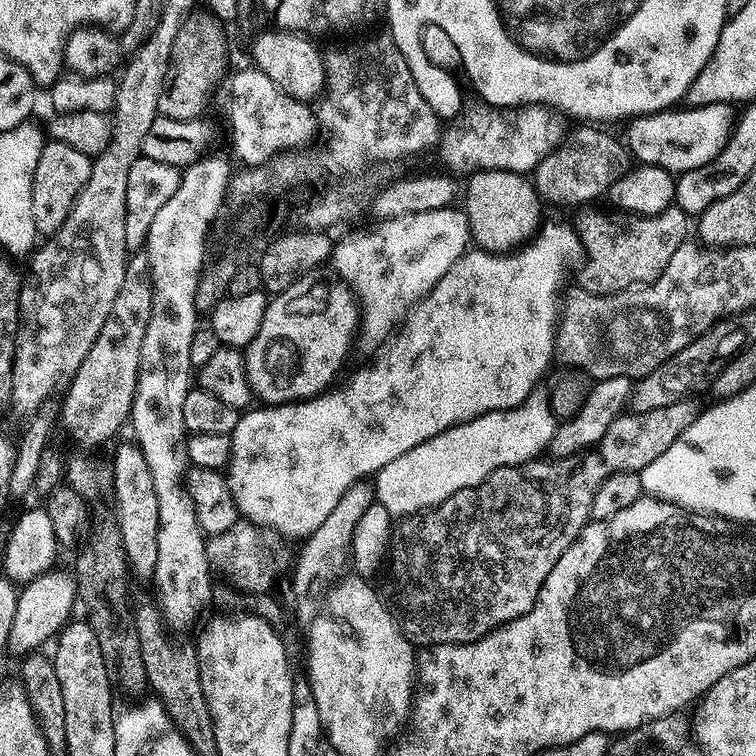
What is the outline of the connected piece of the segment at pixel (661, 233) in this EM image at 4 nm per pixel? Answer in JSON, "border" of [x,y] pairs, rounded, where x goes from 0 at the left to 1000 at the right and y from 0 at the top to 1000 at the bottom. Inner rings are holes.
{"border":[[[772,272],[766,276],[759,295],[759,308],[766,327],[772,328],[772,356],[767,360],[766,380],[775,386],[786,389],[804,389],[807,386],[820,386],[825,381],[840,381],[843,376],[856,376],[858,370],[870,368],[876,362],[878,353],[892,339],[892,331],[906,321],[910,307],[913,287],[901,275],[886,274],[874,280],[861,283],[843,283],[840,280],[827,280],[824,278],[808,278],[798,280],[788,272]]]}

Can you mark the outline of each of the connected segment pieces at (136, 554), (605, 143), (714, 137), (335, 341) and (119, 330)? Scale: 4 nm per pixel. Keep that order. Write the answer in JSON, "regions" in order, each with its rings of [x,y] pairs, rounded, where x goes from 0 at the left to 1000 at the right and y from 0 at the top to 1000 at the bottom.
{"regions":[[[[177,585],[156,589],[153,599],[146,603],[146,612],[151,632],[151,676],[169,749],[179,766],[181,762],[196,770],[209,745],[209,653],[204,653],[204,632],[198,632],[198,616],[193,616],[193,606]]],[[[762,167],[762,169],[750,176],[741,190],[737,192],[730,201],[722,204],[720,209],[709,216],[706,224],[706,242],[709,254],[714,259],[716,266],[730,270],[762,270],[761,272],[772,272],[787,259],[798,261],[808,246],[812,234],[821,233],[828,225],[825,217],[825,206],[828,201],[824,194],[820,196],[810,187],[810,180],[804,175],[798,175],[794,167]]],[[[940,138],[927,143],[899,140],[893,146],[843,153],[831,167],[828,196],[835,205],[837,201],[843,206],[847,217],[864,217],[898,230],[934,220],[934,214],[939,214],[958,197],[971,168],[971,143],[967,138]]],[[[454,373],[443,374],[444,376],[413,376],[409,381],[399,382],[398,386],[382,384],[361,390],[358,396],[356,396],[354,403],[352,405],[352,415],[347,415],[347,429],[341,431],[341,439],[336,442],[333,451],[328,454],[328,459],[321,462],[325,500],[331,505],[335,525],[337,525],[340,530],[348,532],[354,537],[362,534],[385,534],[393,529],[406,529],[414,524],[421,524],[440,507],[438,503],[442,501],[448,492],[450,484],[454,481],[455,474],[460,468],[460,452],[464,447],[467,451],[468,443],[474,437],[474,405],[466,389],[462,386],[459,376]]],[[[189,336],[171,337],[169,349],[164,353],[161,384],[156,384],[151,393],[151,405],[146,405],[146,415],[140,426],[135,426],[135,437],[130,447],[124,447],[119,468],[108,474],[108,484],[103,484],[90,504],[90,520],[79,540],[79,556],[91,579],[107,587],[111,591],[107,594],[127,595],[122,593],[138,586],[163,561],[165,565],[171,560],[185,488],[188,447],[193,442],[200,403],[201,374],[196,366],[196,340]]]]}

